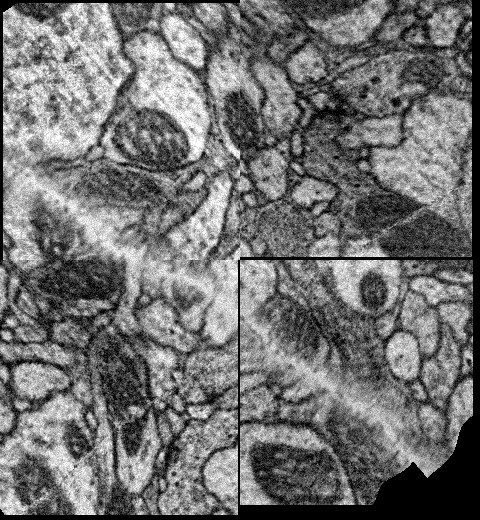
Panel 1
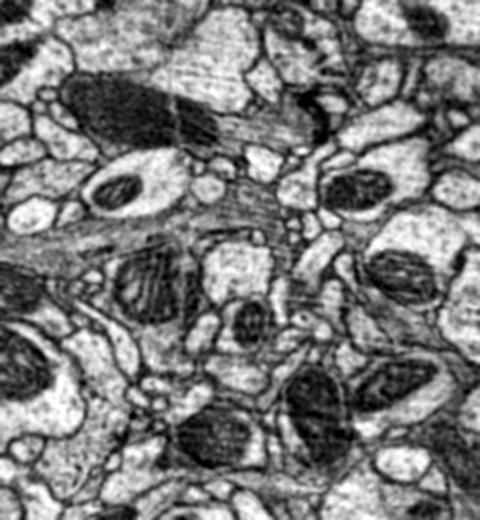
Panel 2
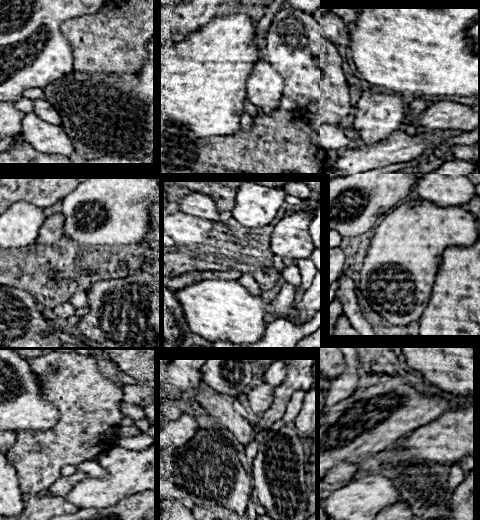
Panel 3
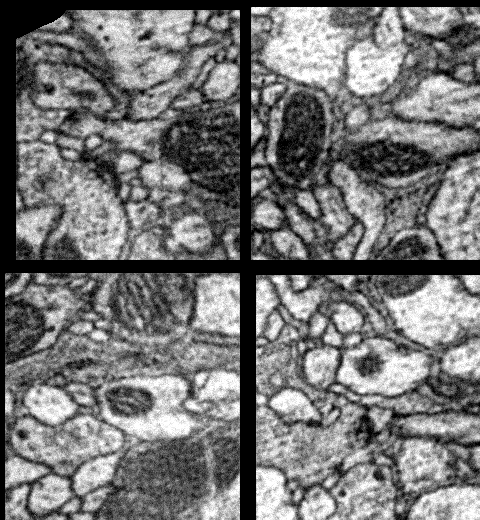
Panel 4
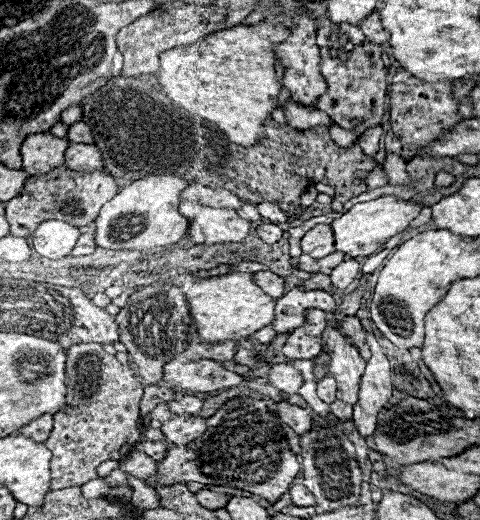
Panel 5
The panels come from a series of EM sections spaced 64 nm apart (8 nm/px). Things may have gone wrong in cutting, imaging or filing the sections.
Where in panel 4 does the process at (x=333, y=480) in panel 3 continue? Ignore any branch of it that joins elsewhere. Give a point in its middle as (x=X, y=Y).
(x=359, y=115)

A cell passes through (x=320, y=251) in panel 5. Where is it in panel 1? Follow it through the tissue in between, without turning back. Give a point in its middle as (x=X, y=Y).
(x=267, y=173)

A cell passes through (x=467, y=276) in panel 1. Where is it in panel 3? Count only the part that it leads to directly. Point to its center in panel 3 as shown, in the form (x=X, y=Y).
(x=43, y=110)

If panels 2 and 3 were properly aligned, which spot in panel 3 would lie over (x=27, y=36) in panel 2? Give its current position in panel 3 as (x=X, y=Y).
(x=24, y=39)

